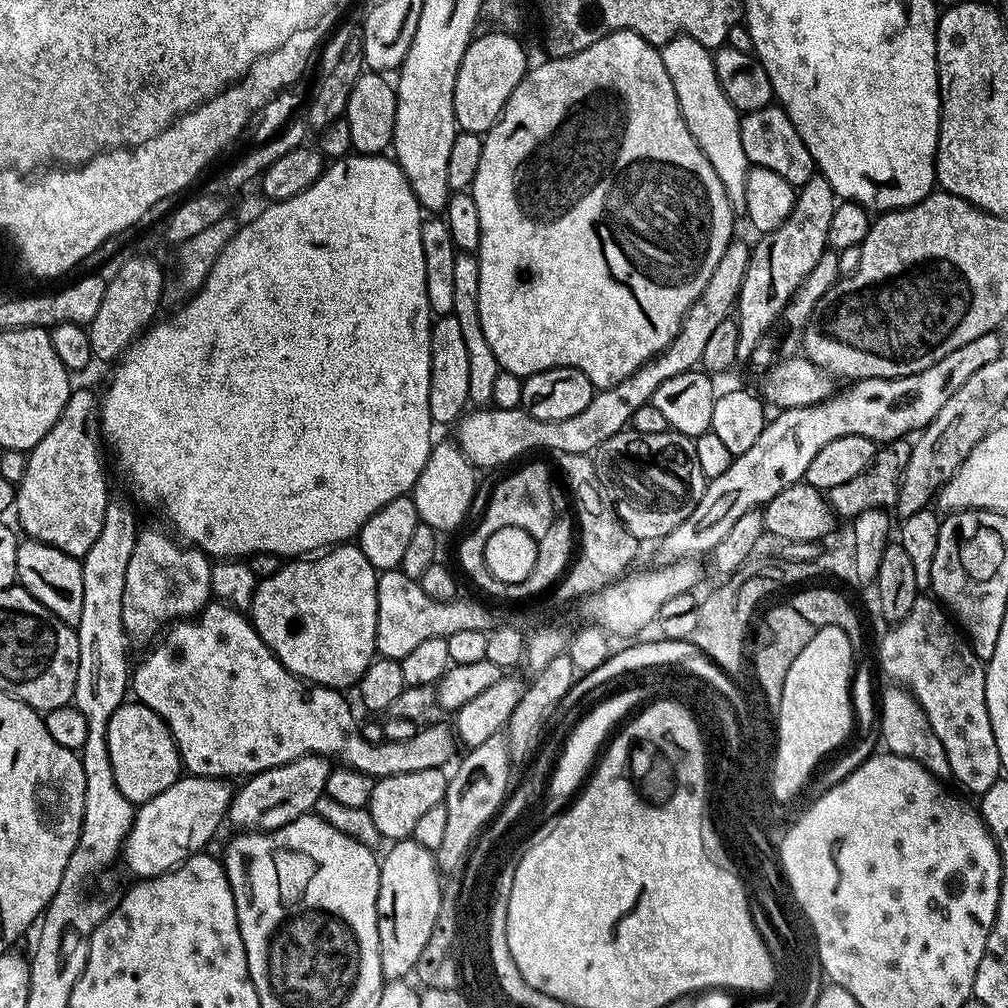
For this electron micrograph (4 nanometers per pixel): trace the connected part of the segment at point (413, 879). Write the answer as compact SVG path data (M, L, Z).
M414 839L398 840L380 860L380 885L378 886L378 942L380 943L380 957L382 958L382 974L385 981L403 980L411 977L416 970L418 958L422 958L422 950L430 938L430 930L434 930L436 915L440 909L441 869L436 866L433 849L423 848Z

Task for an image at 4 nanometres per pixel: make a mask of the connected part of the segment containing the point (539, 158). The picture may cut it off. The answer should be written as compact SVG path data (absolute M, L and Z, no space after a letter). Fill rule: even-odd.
M608 32L601 40L594 42L594 46L586 46L586 50L582 50L578 54L557 56L545 59L545 61L545 64L540 64L537 68L536 65L529 67L528 71L524 73L522 82L518 82L514 94L510 94L504 107L504 113L500 115L495 126L483 137L482 162L478 162L478 174L474 174L474 182L470 189L474 203L478 205L478 219L482 221L482 238L478 249L480 262L478 314L482 322L482 334L486 334L486 342L490 342L490 350L494 350L494 358L498 358L503 371L527 378L551 368L573 368L582 370L582 374L586 374L586 378L590 378L593 389L599 390L630 378L630 374L634 374L634 370L641 368L646 361L654 359L676 337L678 330L684 325L686 310L690 310L690 306L694 306L698 294L702 294L703 288L706 287L710 274L714 274L714 266L718 266L718 261L722 258L722 250L726 250L726 246L734 238L734 232L732 232L734 217L730 210L726 190L722 186L722 182L718 182L718 174L714 174L714 166L710 166L710 162L706 162L706 154L702 154L698 142L694 142L694 134L690 134L690 130L682 118L682 110L678 106L678 94L674 94L674 82L670 82L670 74L666 74L666 66L662 66L660 48L657 45L646 42L633 32Z

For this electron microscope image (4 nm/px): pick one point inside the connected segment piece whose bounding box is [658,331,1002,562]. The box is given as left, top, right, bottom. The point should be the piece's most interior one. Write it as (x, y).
(882, 410)

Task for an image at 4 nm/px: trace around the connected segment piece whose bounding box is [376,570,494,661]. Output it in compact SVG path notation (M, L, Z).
M384 570L376 577L376 593L378 594L378 626L376 627L376 651L385 660L401 660L429 638L448 637L461 630L482 630L488 632L493 627L494 619L480 604L472 600L457 598L454 600L435 600L422 590L419 580L410 577L399 570Z

